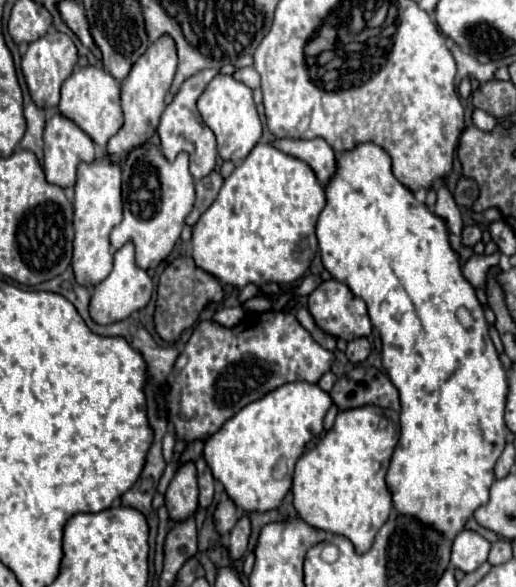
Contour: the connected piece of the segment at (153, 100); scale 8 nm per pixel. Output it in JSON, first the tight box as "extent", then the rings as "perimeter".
{"extent":[107,35,177,161],"perimeter":[[[161,35],[155,43],[149,45],[149,49],[137,59],[133,65],[129,77],[121,83],[121,105],[125,113],[125,125],[119,129],[115,137],[109,139],[107,153],[113,153],[113,161],[119,161],[119,153],[129,153],[137,141],[147,141],[157,129],[161,113],[165,109],[163,97],[171,87],[173,75],[177,69],[177,47],[171,35]]]}

